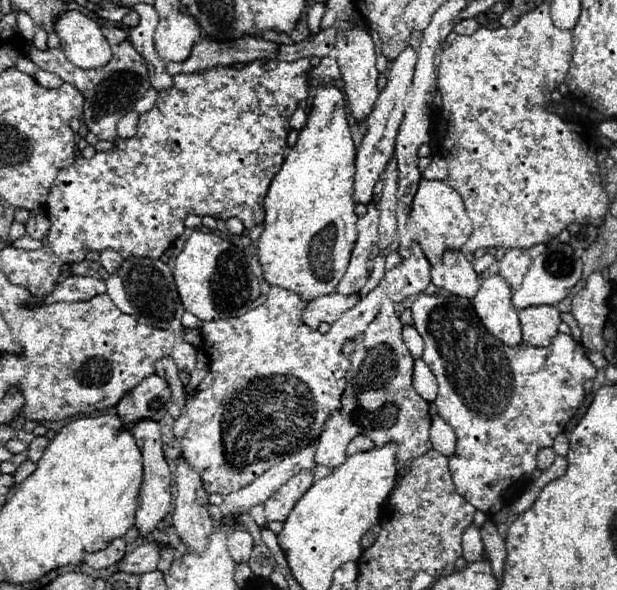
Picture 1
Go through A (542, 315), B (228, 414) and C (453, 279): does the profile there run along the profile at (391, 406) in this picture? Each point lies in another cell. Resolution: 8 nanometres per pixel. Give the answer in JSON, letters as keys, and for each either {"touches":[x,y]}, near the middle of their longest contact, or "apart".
{"A":"apart","B":{"touches":[340,398]},"C":"apart"}

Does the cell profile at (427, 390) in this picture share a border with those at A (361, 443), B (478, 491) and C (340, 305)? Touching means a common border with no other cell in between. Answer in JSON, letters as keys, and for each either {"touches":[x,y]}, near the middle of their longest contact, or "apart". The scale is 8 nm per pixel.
{"A":"apart","B":{"touches":[434,376]},"C":"apart"}

